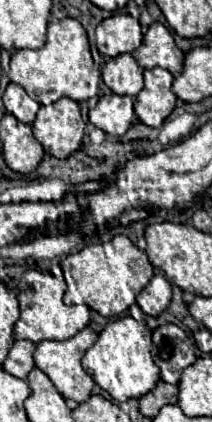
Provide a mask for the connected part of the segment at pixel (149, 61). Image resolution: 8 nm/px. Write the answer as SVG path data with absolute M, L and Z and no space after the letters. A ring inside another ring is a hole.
M155 22L143 36L143 44L133 52L133 58L141 68L159 66L177 76L183 70L185 54L175 46L171 32L161 22Z

